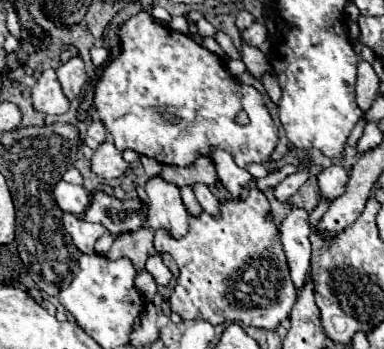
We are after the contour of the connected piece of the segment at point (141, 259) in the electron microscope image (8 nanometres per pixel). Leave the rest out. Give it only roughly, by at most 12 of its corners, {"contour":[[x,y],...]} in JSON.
{"contour":[[144,225],[138,231],[120,233],[106,255],[128,257],[136,271],[154,251],[154,231]]}

